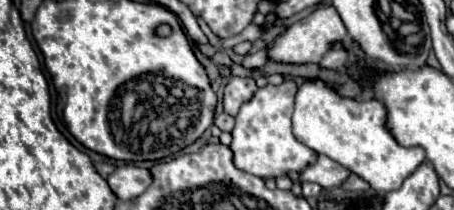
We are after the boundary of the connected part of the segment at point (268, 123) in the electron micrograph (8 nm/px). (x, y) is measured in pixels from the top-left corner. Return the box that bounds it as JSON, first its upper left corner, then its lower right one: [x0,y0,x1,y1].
[229,79,317,179]

